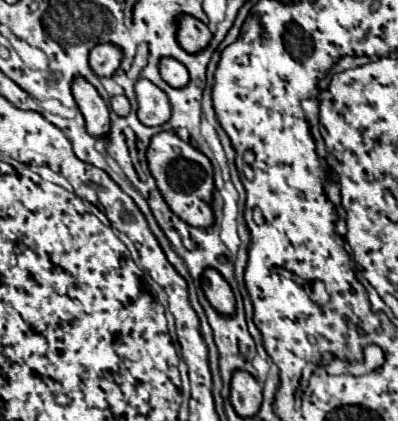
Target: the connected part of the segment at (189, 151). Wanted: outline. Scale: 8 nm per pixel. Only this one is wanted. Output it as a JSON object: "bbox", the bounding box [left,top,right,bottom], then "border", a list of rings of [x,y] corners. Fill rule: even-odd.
{"bbox":[147,132,213,228],"border":[[[159,132],[151,138],[151,144],[147,148],[147,162],[149,162],[149,170],[153,174],[153,178],[157,180],[157,188],[163,194],[165,202],[169,204],[169,208],[187,224],[197,226],[197,228],[207,228],[213,224],[213,212],[211,212],[211,196],[213,196],[213,168],[209,158],[191,142],[181,140],[175,132]]]}

